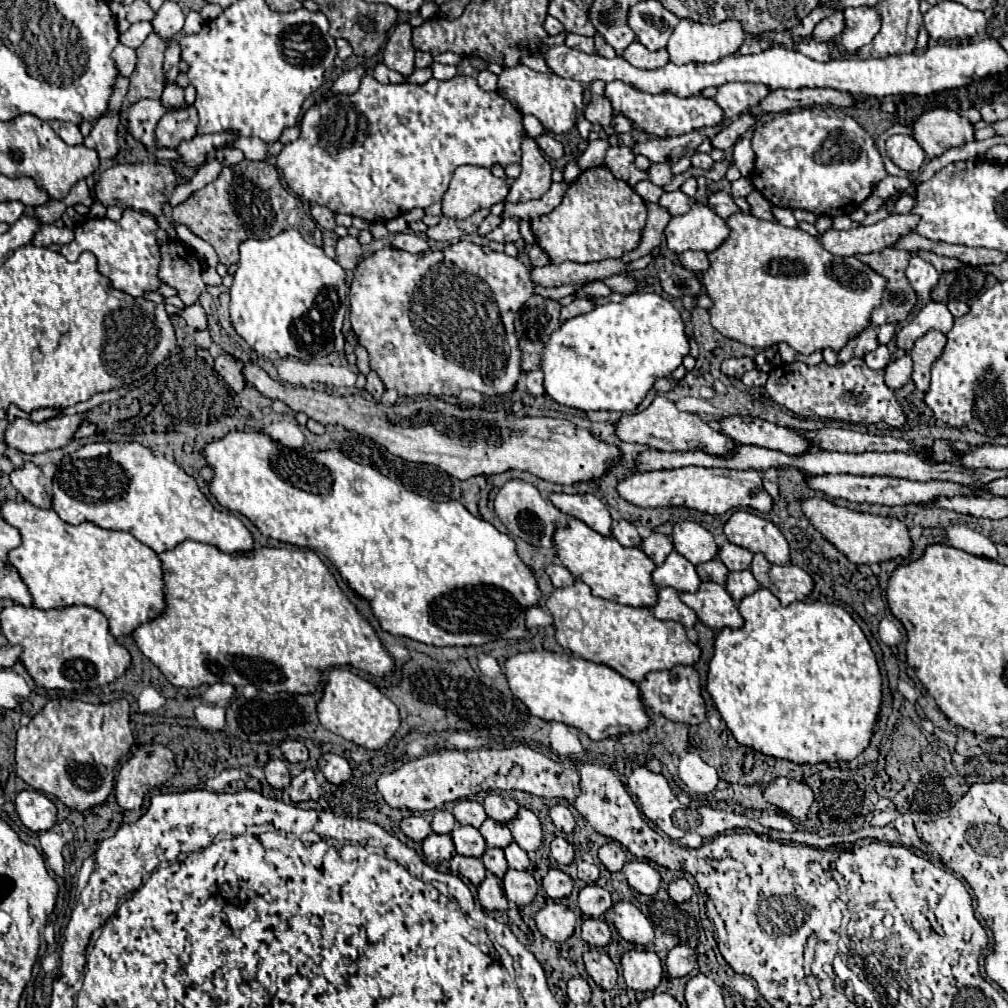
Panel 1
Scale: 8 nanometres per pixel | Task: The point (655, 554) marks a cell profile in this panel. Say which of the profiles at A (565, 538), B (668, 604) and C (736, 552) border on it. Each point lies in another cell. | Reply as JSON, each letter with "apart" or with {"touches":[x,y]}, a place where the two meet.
{"A":{"touches":[647,555]},"B":"apart","C":"apart"}

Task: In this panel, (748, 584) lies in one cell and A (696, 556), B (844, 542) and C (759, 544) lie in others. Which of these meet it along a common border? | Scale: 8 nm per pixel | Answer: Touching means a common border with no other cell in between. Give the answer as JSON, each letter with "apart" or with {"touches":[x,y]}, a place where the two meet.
{"A":"apart","B":"apart","C":"apart"}

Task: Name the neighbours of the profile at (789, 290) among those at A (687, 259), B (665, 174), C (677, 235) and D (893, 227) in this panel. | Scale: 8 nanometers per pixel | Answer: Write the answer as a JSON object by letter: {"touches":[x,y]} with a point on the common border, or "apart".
{"A":{"touches":[708,264]},"B":"apart","C":{"touches":[726,236]},"D":{"touches":[830,251]}}

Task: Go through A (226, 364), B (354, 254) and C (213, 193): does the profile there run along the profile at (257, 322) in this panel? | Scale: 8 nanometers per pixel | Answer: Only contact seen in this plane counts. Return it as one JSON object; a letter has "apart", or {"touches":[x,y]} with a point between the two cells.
{"A":"apart","B":{"touches":[338,264]},"C":{"touches":[275,235]}}

